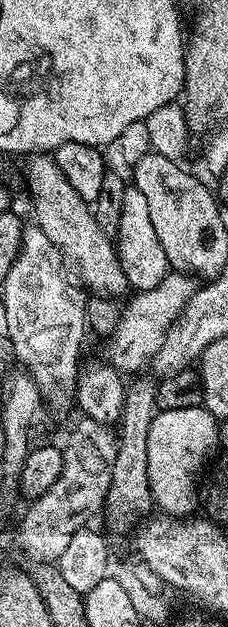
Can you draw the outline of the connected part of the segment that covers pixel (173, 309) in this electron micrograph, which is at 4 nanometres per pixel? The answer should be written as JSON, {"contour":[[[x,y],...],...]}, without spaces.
{"contour":[[[172,271],[166,279],[162,279],[162,283],[158,283],[158,287],[132,295],[136,297],[129,296],[128,306],[126,304],[123,306],[118,319],[118,327],[114,327],[114,331],[103,342],[103,360],[121,375],[137,374],[140,371],[138,369],[143,364],[145,366],[156,354],[158,347],[162,347],[168,328],[180,318],[180,312],[196,294],[197,288],[197,282],[189,274]]]}

